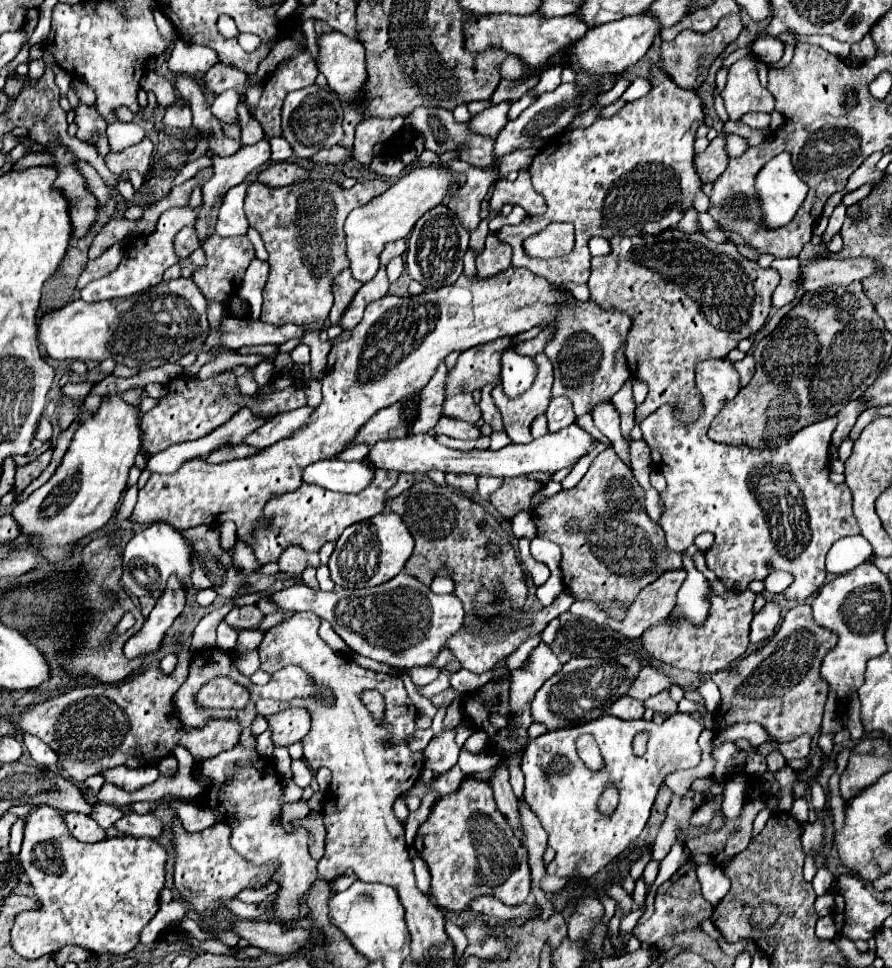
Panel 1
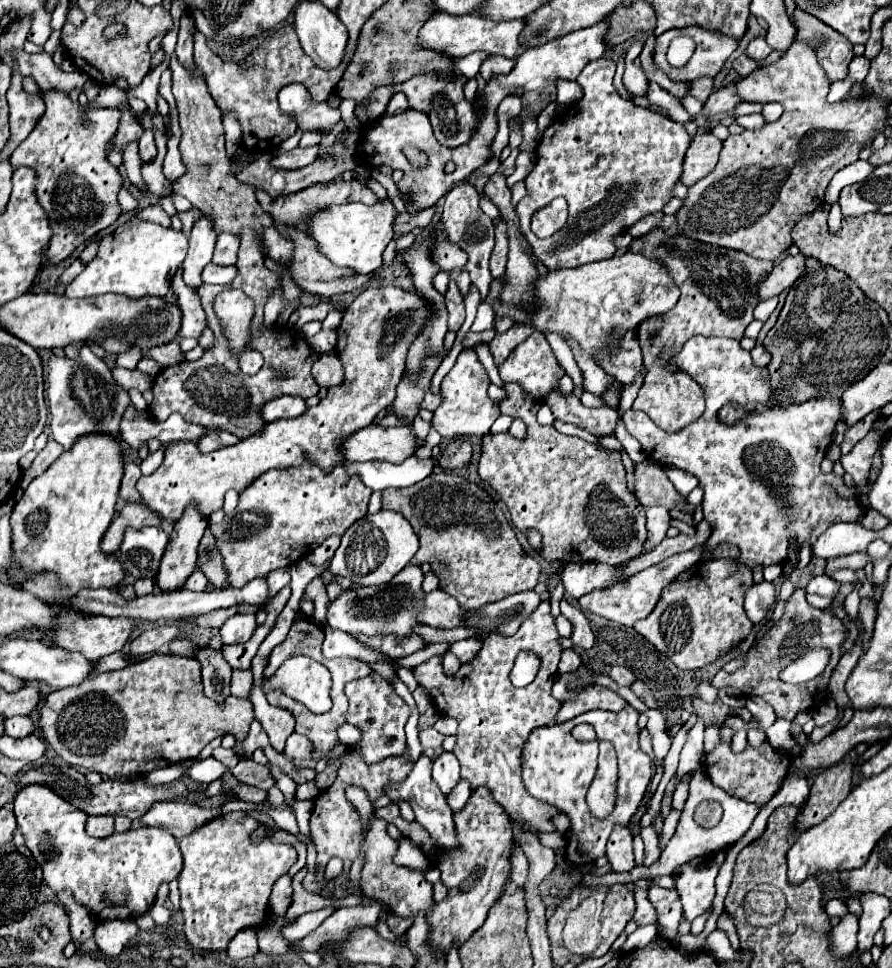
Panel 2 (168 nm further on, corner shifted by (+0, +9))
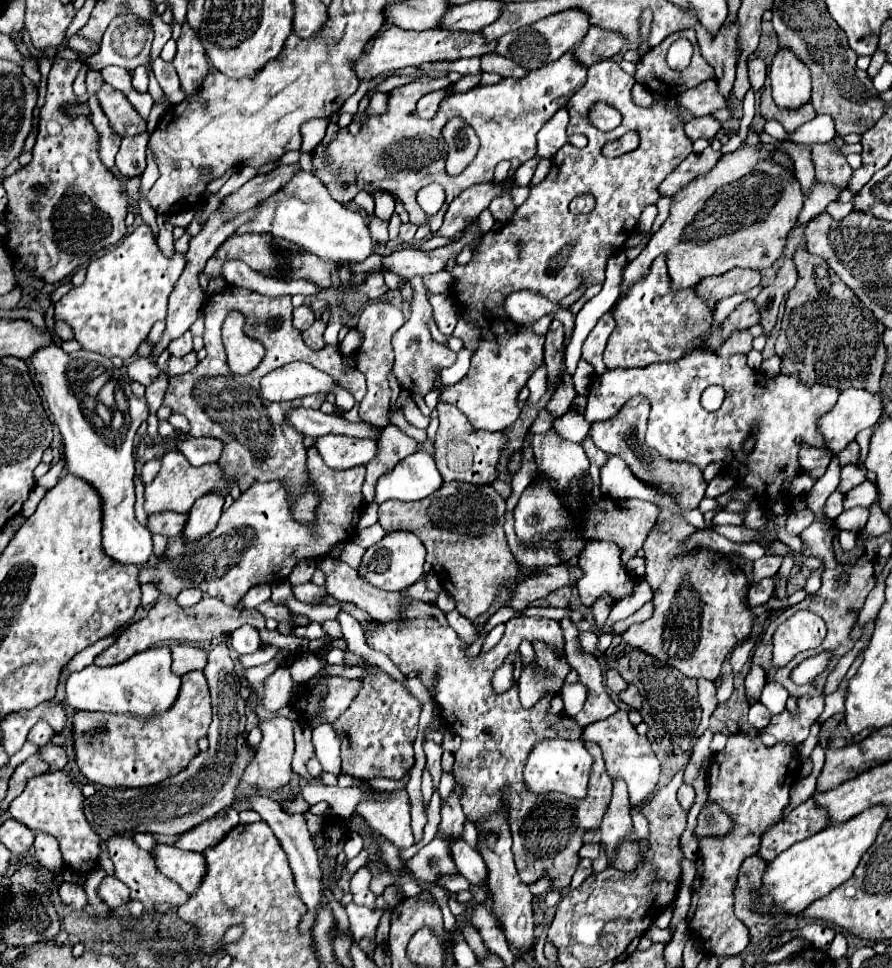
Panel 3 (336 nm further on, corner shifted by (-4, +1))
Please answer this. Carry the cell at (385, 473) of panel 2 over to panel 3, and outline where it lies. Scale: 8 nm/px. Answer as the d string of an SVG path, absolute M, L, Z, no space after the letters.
M418 451L408 455L388 475L382 475L376 485L376 503L388 499L420 501L442 487L442 477L430 453Z

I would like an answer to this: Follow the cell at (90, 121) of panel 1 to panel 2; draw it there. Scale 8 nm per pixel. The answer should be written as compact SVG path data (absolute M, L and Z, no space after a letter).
M20 51L18 65L20 65L20 73L24 77L34 77L36 83L42 87L42 91L60 89L64 93L70 93L72 89L76 89L82 93L84 83L88 81L84 71L80 71L80 69L76 69L74 73L64 73L62 69L58 69L48 53L28 55L28 53Z

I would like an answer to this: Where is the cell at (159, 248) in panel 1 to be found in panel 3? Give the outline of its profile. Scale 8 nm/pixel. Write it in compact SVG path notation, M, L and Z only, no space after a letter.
M140 225L128 237L124 237L124 241L116 249L104 253L88 265L84 283L76 289L70 289L55 303L54 319L70 325L70 329L74 331L74 339L82 345L84 351L94 351L104 357L130 359L138 351L140 343L148 337L152 325L160 319L166 319L168 295L172 293L174 283L184 269L184 263L184 257L178 253L172 259L166 259L154 241L152 229L148 225Z

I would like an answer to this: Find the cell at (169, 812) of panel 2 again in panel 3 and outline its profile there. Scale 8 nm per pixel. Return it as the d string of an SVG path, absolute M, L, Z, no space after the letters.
M230 809L228 815L212 817L204 823L200 823L198 827L194 827L192 831L180 835L176 847L184 849L184 851L204 853L208 847L214 847L216 843L220 843L220 839L236 825L238 825L238 811Z

